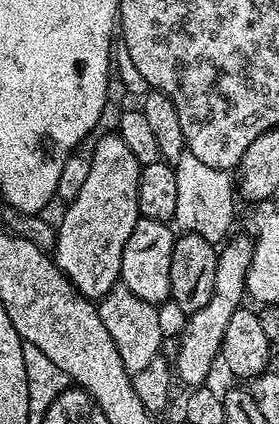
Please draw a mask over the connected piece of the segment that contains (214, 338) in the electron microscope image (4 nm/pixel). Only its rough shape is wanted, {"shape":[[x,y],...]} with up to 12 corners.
{"shape":[[254,243],[218,251],[213,296],[186,319],[174,373],[208,381],[229,319],[244,305]]}

